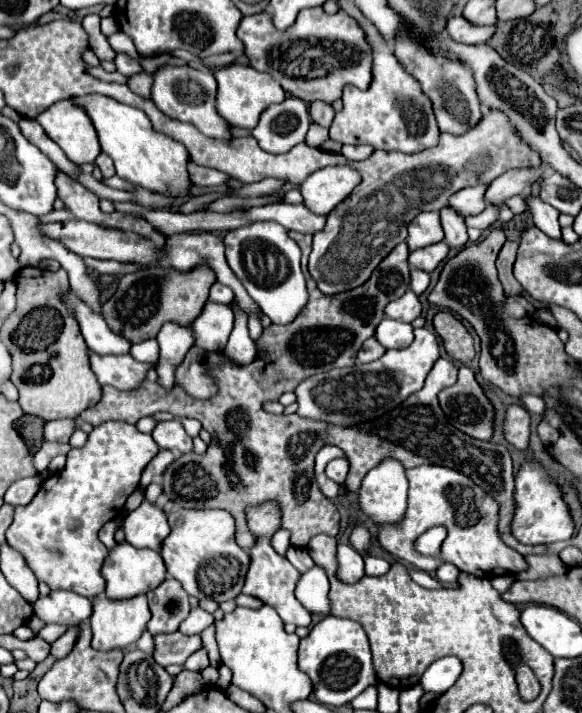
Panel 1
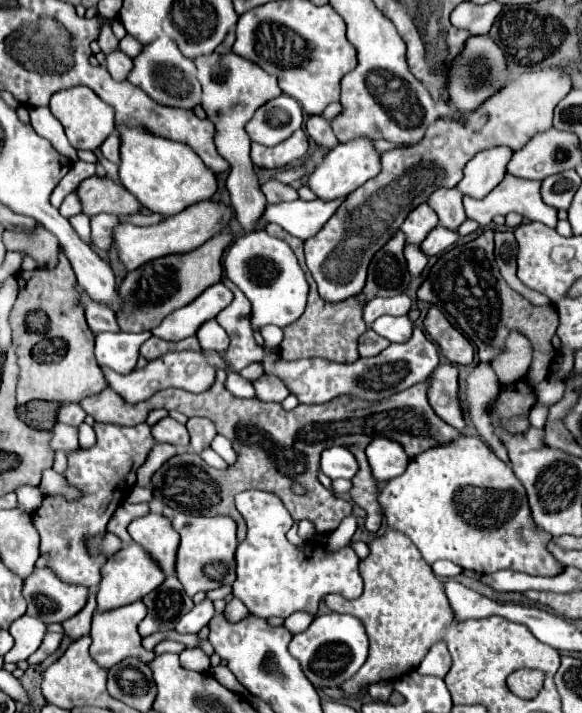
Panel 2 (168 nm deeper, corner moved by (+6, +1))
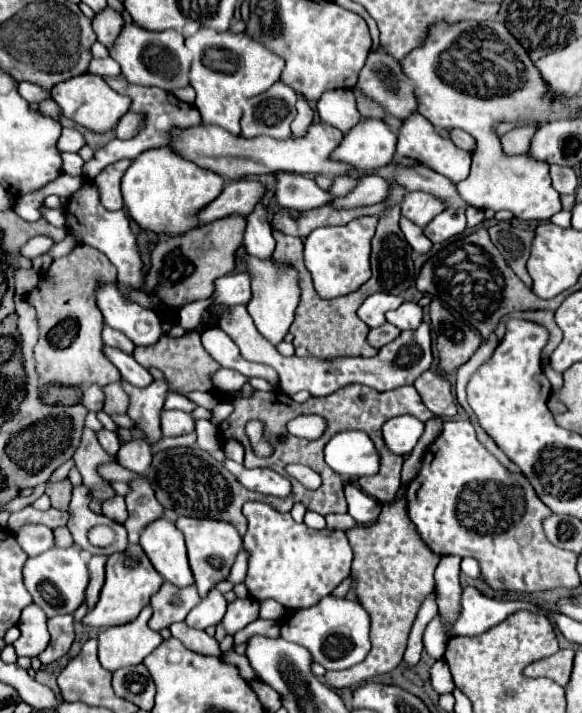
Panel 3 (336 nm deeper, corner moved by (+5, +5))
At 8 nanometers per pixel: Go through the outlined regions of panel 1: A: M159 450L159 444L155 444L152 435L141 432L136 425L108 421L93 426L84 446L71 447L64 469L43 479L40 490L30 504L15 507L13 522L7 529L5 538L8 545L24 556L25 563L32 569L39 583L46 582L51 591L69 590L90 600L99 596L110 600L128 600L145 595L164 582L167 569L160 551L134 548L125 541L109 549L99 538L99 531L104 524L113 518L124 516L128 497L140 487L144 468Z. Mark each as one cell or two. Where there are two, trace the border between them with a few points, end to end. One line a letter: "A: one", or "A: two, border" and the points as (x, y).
A: two, border (110, 549), (100, 569), (104, 579), (104, 595)

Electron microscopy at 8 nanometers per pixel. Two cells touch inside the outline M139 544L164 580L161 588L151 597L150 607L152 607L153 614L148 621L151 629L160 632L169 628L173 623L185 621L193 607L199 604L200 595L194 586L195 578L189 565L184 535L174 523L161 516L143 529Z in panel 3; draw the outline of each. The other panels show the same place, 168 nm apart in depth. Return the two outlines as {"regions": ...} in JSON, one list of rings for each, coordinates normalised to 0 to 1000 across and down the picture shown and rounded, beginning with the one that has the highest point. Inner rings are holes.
{"regions":[[[[277,724],[246,742],[239,763],[282,816],[311,826],[335,819],[316,750],[299,734]]],[[[280,816],[277,825],[259,837],[258,851],[263,861],[254,877],[265,885],[275,886],[297,874],[318,871],[342,843],[344,835],[333,820],[311,826]]]]}

